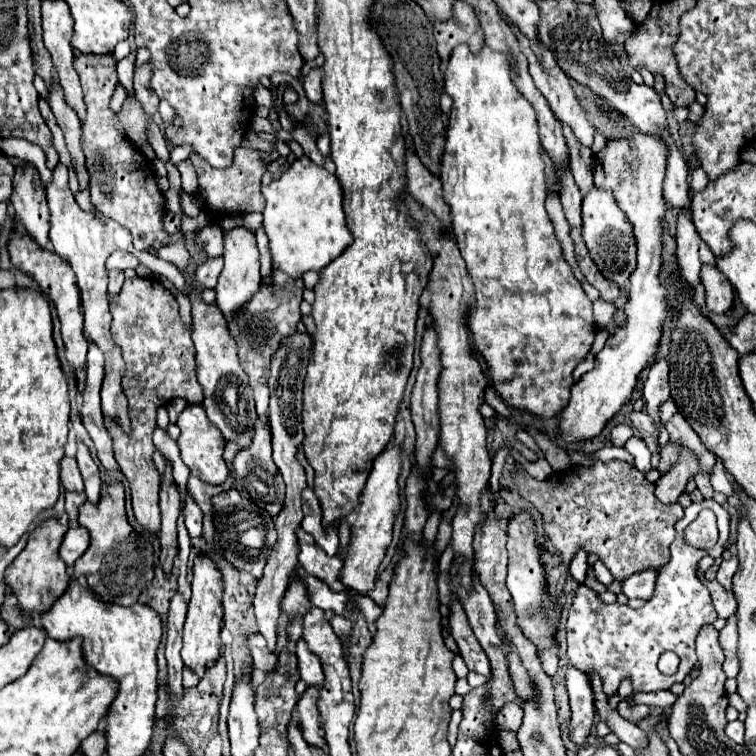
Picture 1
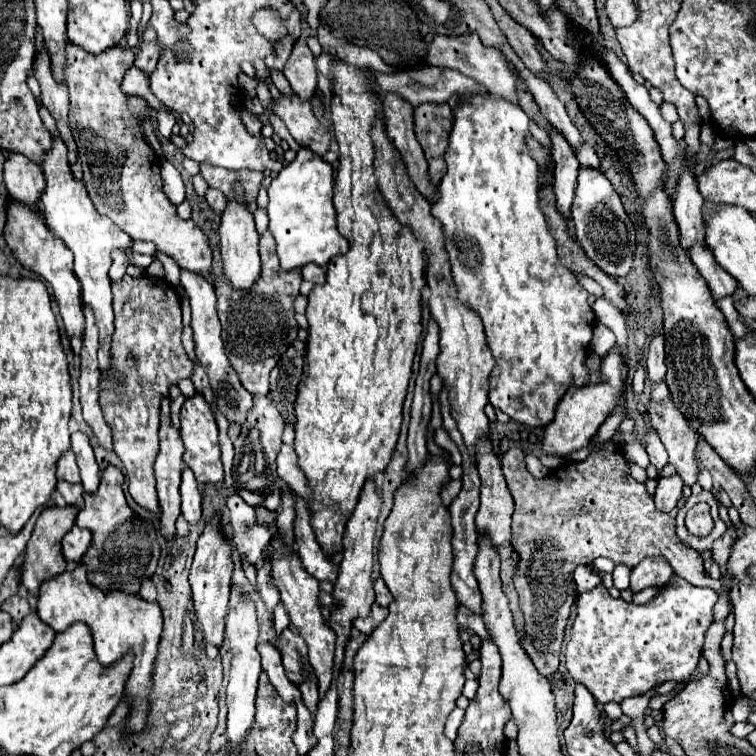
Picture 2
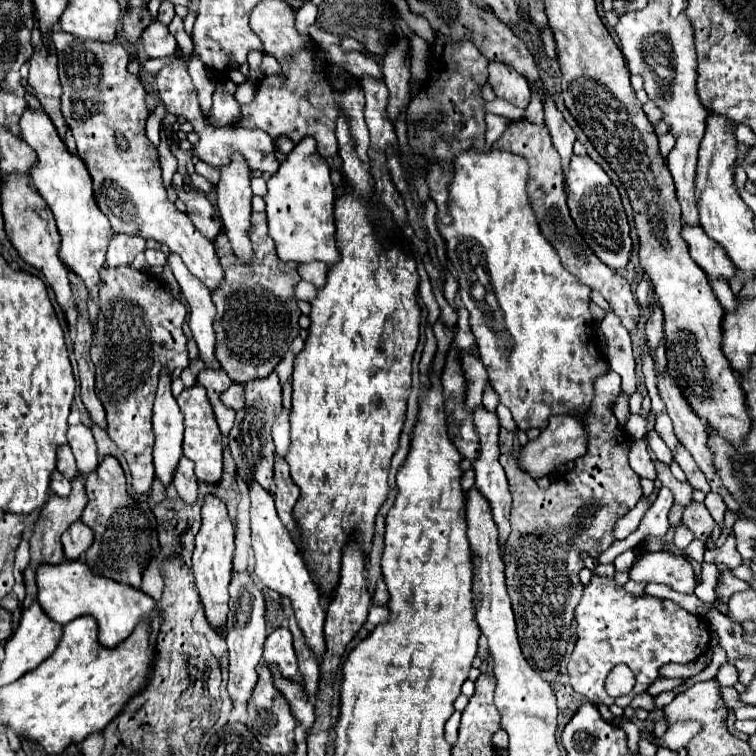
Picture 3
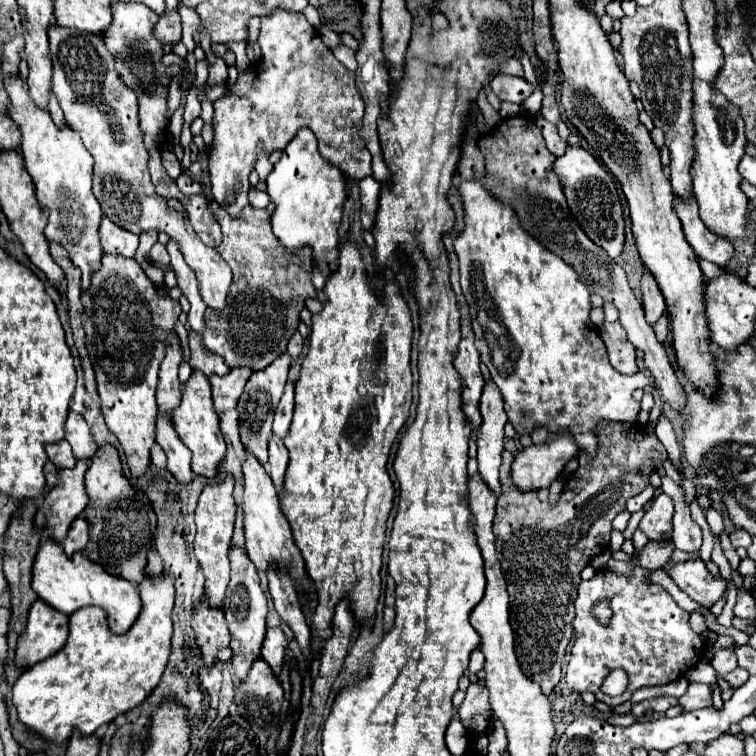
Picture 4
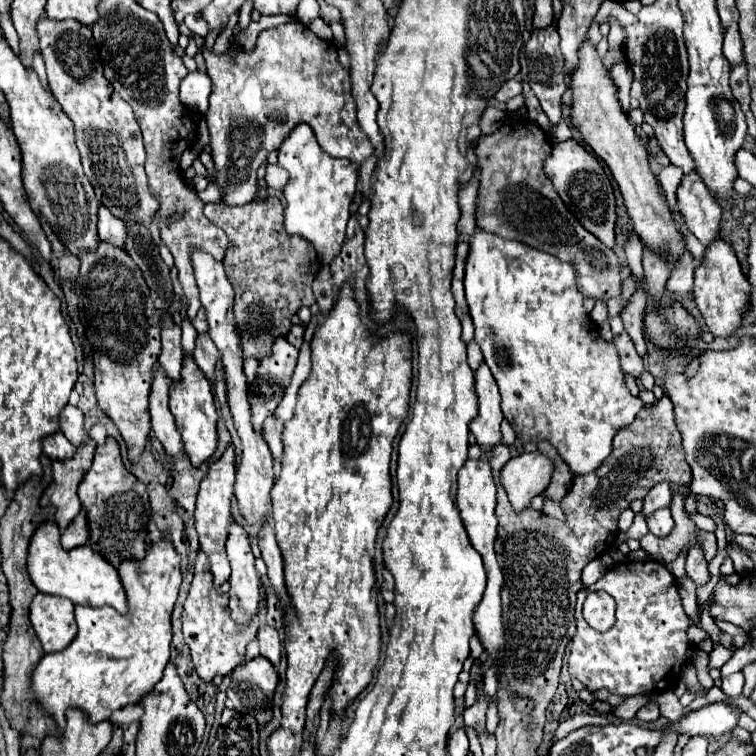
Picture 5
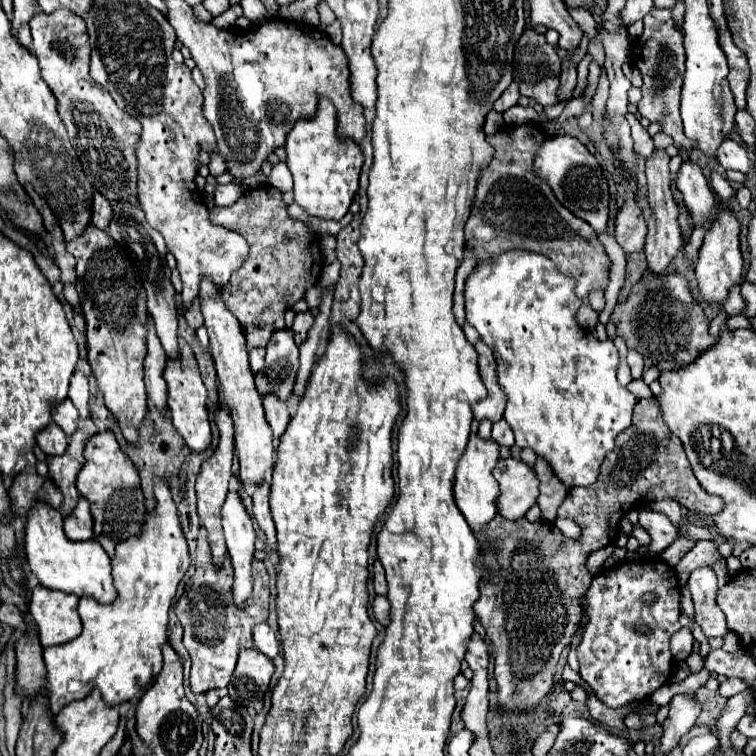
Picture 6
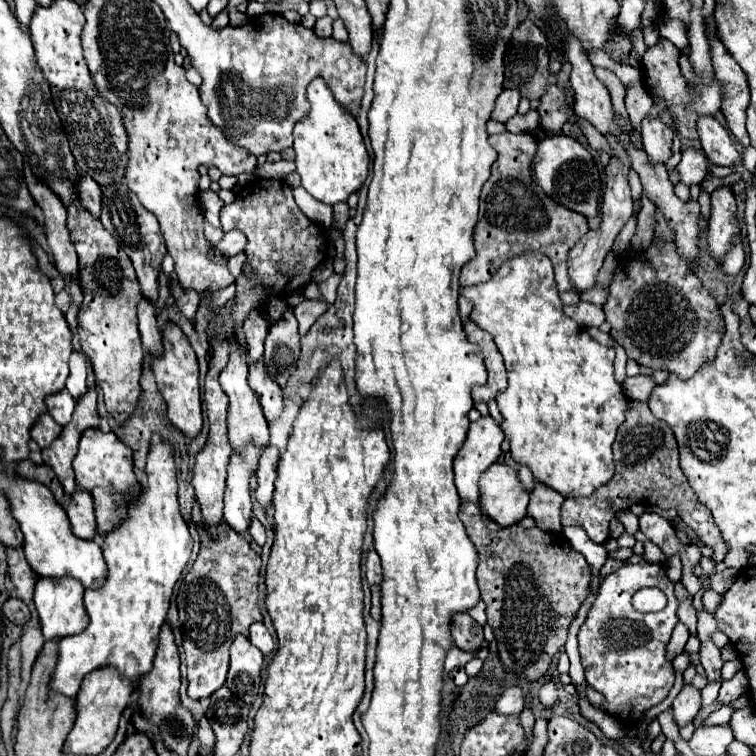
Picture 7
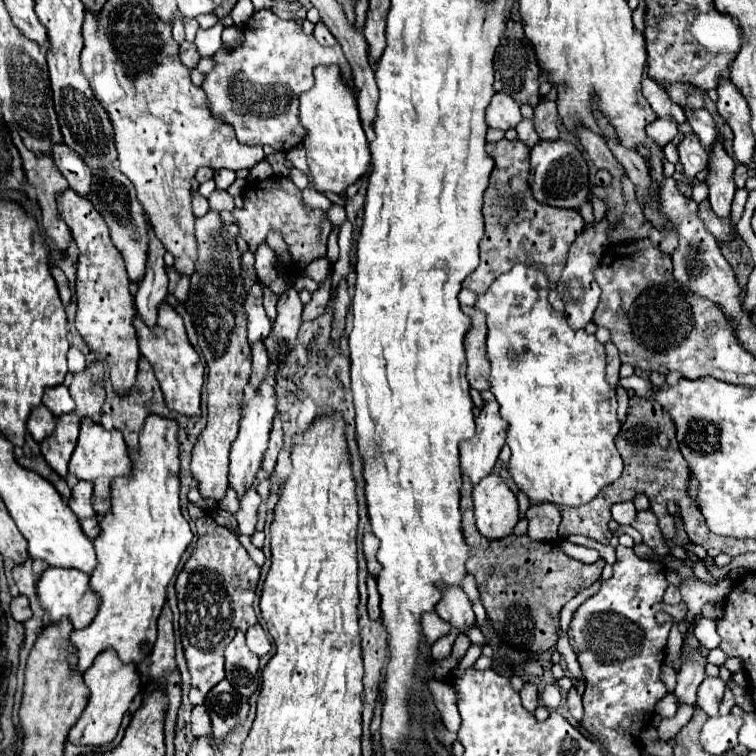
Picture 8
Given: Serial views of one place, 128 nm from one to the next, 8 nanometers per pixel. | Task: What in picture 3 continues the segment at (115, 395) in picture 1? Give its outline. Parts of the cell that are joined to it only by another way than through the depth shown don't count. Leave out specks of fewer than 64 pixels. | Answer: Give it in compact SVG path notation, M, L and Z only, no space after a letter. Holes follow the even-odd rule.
M26 108L22 120L20 120L20 132L22 138L34 148L38 160L30 170L30 178L34 182L34 188L38 194L46 200L50 206L56 228L60 232L60 248L58 258L70 266L86 284L88 290L88 310L90 310L90 322L94 324L94 318L98 318L98 284L100 284L100 268L106 260L106 248L112 236L110 222L100 212L100 208L94 202L92 196L92 180L88 174L88 168L84 160L76 154L72 154L62 138L58 136L52 120L46 116L44 110L32 110Z

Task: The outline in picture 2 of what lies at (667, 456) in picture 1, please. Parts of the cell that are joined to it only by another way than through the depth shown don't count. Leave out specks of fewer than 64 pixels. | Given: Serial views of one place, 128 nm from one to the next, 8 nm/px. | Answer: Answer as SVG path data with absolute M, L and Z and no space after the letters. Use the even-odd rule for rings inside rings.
M670 396L664 402L650 400L648 412L654 430L670 454L668 462L676 466L684 484L691 487L698 482L698 464L694 460L696 436L692 428L688 428L686 418L676 410Z

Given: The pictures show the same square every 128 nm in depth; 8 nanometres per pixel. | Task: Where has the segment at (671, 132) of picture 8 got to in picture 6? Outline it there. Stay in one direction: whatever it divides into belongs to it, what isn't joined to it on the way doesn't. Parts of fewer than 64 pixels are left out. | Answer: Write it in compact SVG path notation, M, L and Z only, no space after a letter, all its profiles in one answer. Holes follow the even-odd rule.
M654 150L654 154L646 160L646 176L648 176L648 202L650 202L650 216L648 216L648 234L646 234L646 246L644 254L648 260L648 268L654 274L664 274L664 270L674 260L676 252L682 244L682 234L678 226L680 208L676 206L672 192L670 192L670 172L668 172L670 156L666 150Z

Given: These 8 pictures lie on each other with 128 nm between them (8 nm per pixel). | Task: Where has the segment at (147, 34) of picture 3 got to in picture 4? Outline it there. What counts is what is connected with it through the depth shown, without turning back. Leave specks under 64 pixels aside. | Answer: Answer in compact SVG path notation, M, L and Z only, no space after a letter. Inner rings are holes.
M178 10L162 14L158 24L156 24L156 38L162 44L178 44L180 42L180 34L182 34L182 24L180 24Z

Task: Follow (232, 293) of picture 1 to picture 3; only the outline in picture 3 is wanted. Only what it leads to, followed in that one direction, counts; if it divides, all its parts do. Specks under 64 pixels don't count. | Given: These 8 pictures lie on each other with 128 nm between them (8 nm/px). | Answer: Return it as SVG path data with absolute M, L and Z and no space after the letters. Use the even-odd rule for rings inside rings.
M234 156L234 160L230 160L230 164L226 164L226 168L220 168L220 180L216 184L216 194L218 194L218 210L220 210L220 218L224 224L224 232L230 238L232 250L234 254L242 260L248 262L252 256L252 242L248 238L248 228L250 228L250 200L252 200L252 190L250 190L250 168L246 164L246 160L242 160L242 156Z

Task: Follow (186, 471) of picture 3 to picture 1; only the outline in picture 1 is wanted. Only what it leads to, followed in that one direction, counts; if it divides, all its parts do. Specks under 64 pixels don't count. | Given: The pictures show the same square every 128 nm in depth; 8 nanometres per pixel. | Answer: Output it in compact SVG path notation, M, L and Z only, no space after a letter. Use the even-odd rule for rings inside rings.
M186 494L186 500L184 500L184 520L190 532L190 538L198 538L202 534L202 510L198 508L198 504L190 494Z

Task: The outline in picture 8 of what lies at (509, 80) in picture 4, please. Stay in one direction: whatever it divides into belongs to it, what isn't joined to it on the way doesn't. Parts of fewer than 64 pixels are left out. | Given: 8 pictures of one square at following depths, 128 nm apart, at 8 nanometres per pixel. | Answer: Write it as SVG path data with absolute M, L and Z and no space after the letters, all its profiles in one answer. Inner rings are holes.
M498 92L486 110L486 124L490 128L498 128L506 132L510 128L516 128L520 120L522 120L520 106L508 94Z

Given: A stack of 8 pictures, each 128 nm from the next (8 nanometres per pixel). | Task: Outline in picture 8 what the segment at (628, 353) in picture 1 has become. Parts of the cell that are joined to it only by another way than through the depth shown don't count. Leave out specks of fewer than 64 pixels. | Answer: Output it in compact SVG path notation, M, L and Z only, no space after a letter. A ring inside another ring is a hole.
M488 474L474 486L474 516L478 532L490 540L512 534L518 522L518 502L500 476Z

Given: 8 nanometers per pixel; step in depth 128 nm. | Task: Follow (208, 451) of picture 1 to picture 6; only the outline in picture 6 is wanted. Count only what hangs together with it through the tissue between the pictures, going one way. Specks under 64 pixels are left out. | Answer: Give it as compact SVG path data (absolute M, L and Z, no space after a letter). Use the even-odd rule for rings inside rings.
M180 338L178 358L172 358L172 360L166 362L164 380L166 380L166 386L168 386L168 410L170 410L170 418L172 418L174 428L184 438L184 442L188 444L190 450L194 450L194 452L206 450L210 446L210 440L212 440L208 410L206 410L208 394L206 394L206 388L202 384L194 352L182 338Z

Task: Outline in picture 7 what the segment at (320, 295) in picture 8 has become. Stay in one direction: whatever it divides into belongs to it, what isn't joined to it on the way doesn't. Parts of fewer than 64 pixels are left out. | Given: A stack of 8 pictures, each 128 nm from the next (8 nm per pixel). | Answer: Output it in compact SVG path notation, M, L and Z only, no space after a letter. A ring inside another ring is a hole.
M316 298L316 300L304 300L302 304L298 304L294 308L294 314L296 314L296 320L298 320L298 328L300 328L300 336L304 336L310 326L328 310L328 302L322 300L322 298Z

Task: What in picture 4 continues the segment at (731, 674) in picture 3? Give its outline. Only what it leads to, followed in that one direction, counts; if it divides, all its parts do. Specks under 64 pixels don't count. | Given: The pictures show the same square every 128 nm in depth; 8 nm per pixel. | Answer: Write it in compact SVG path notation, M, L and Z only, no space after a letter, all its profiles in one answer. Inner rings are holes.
M734 646L730 648L724 648L724 650L718 650L712 658L712 666L716 668L716 672L720 676L732 672L736 668L736 654L734 654Z

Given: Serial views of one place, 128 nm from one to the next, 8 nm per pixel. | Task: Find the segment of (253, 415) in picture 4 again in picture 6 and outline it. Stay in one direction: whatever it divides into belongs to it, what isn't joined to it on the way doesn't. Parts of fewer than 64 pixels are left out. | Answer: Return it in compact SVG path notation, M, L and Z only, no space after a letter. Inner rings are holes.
M282 328L274 332L266 346L266 364L256 374L256 390L260 396L276 394L280 400L286 400L294 386L296 370L298 346L294 342L294 332L290 332L290 328Z

